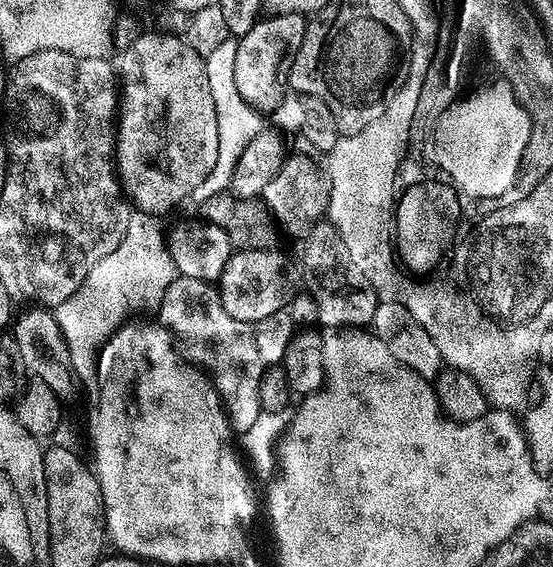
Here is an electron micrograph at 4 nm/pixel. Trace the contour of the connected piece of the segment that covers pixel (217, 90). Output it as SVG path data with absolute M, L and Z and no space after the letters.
M229 37L222 41L216 50L205 58L206 79L209 85L209 95L212 97L213 109L216 111L217 121L217 157L216 165L212 171L190 194L189 202L194 205L201 205L208 197L214 194L221 194L231 181L231 175L235 171L236 163L244 148L251 141L252 137L262 129L261 114L246 103L236 93L235 78L232 77L232 68L235 64L235 53L238 48L237 40Z

